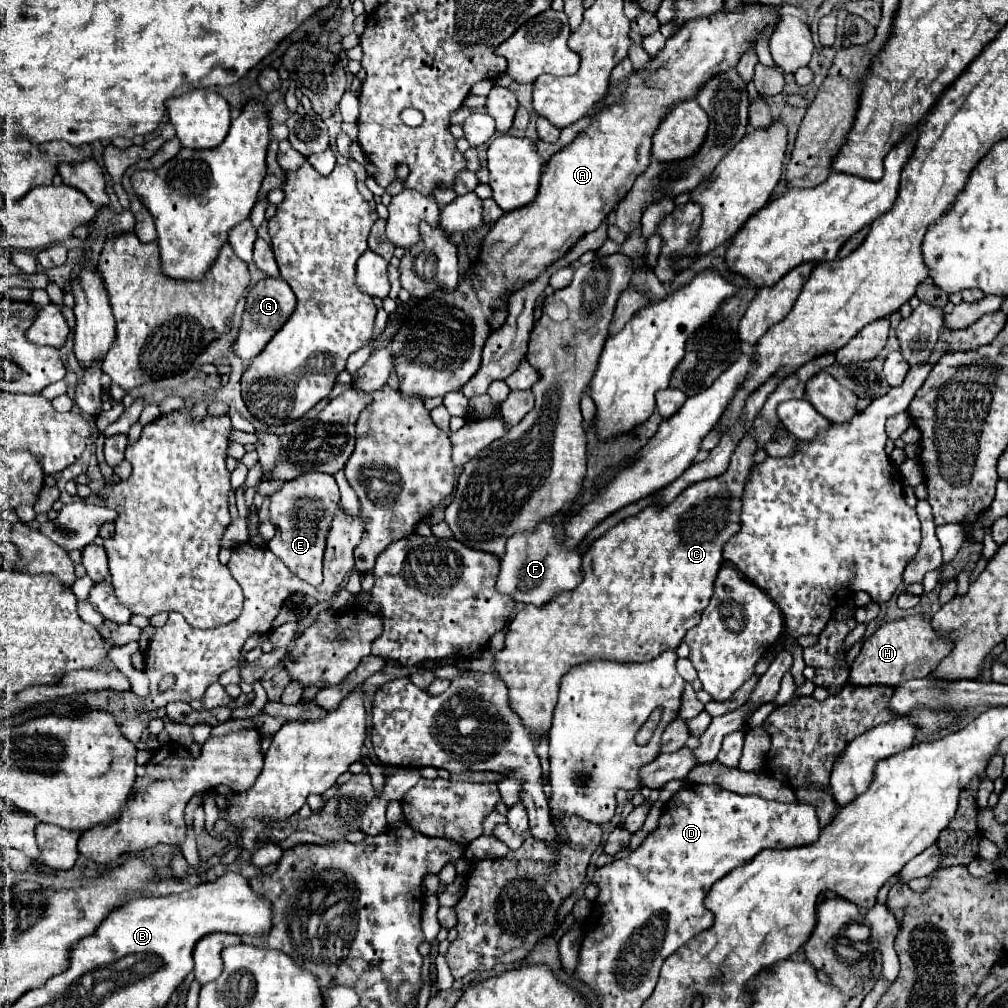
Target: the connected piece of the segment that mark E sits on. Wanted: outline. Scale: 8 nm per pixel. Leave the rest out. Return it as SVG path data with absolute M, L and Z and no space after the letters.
M308 472L302 474L290 482L284 484L282 490L278 490L272 498L270 498L270 522L276 528L276 536L268 542L268 548L296 574L300 576L304 582L312 584L312 586L320 586L322 584L322 554L324 554L324 536L326 536L326 528L330 526L332 514L338 506L340 494L338 494L338 486L332 474L318 474L318 472Z

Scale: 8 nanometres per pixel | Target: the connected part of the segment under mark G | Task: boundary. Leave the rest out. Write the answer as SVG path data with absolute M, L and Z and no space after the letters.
M264 278L258 284L252 286L248 298L246 298L246 312L242 316L242 328L240 334L234 342L234 352L244 360L244 362L252 362L262 350L264 346L272 340L272 336L286 324L286 320L292 316L292 312L296 310L296 296L292 292L292 288L282 280L282 278Z

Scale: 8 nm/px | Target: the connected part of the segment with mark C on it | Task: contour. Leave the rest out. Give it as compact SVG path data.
M746 434L732 460L730 460L730 466L724 474L720 476L714 476L714 478L708 478L708 480L702 480L702 482L696 482L692 486L688 486L672 504L666 504L666 506L646 506L642 512L638 512L636 516L630 516L630 518L624 518L622 522L618 522L616 526L612 526L606 534L602 534L598 540L594 540L590 544L590 548L586 550L586 556L584 556L584 564L586 564L586 576L582 580L582 584L576 588L576 590L570 590L570 592L558 592L550 602L546 602L544 606L534 606L534 604L526 604L510 622L508 626L508 632L506 632L506 644L504 644L504 650L498 652L494 656L496 660L496 672L506 680L506 684L510 684L510 702L514 704L514 710L518 712L518 716L522 716L522 722L528 726L528 728L534 728L534 736L540 736L544 732L548 732L550 728L550 722L552 722L552 714L554 714L554 708L556 708L556 700L558 700L558 688L560 688L560 680L562 676L568 672L568 668L572 668L574 664L580 664L582 660L590 660L590 658L608 658L608 660L622 660L622 662L646 662L646 660L652 660L656 656L660 656L662 652L666 650L676 650L678 644L682 642L684 638L684 632L694 628L702 616L702 610L708 606L708 600L714 592L714 580L724 564L724 556L722 556L722 548L724 544L728 542L728 538L732 538L738 530L740 530L740 514L742 514L742 496L744 496L744 486L750 478L750 472L754 468L754 454L758 450L758 440L752 436L752 434Z

